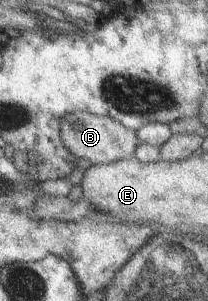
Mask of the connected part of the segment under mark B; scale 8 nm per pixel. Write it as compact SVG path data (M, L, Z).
M89 113L62 115L58 121L58 132L61 145L77 159L89 161L90 165L105 165L129 158L139 144L133 130L106 116Z

